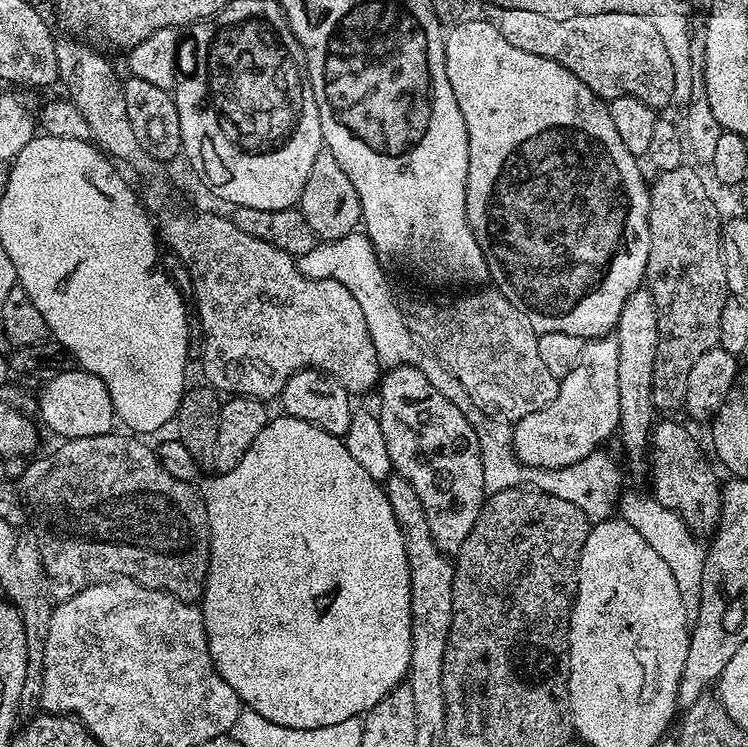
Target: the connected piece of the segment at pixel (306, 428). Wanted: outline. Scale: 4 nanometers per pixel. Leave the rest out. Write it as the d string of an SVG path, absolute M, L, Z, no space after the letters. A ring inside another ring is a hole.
M283 414L273 415L268 425L254 438L252 448L242 454L234 470L213 475L213 480L202 488L204 505L208 511L208 577L204 583L202 611L208 639L210 658L218 674L238 694L245 709L270 718L278 726L314 730L335 726L346 718L363 717L365 712L394 688L401 687L407 677L412 653L412 615L410 614L410 566L406 562L406 546L402 530L390 510L388 493L381 481L370 478L350 454L343 439L322 430L311 420L299 420Z

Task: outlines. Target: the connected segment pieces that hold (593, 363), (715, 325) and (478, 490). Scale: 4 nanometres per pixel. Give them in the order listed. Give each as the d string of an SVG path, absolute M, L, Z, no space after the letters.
M611 335L587 341L580 364L560 381L560 392L542 410L512 424L513 450L526 467L554 469L582 462L619 429L618 342Z
M681 166L675 168L674 170L666 170L665 172L660 172L657 175L657 180L654 179L650 184L650 258L648 259L648 270L646 273L646 287L649 292L652 293L652 297L654 298L654 306L656 307L656 313L658 314L658 334L660 337L658 338L658 354L654 358L654 406L658 410L664 410L664 408L677 408L677 410L683 409L684 399L686 398L686 382L690 378L690 370L694 367L694 362L698 362L698 358L702 358L702 354L706 354L706 350L710 350L711 348L717 347L720 343L720 326L719 323L722 321L722 312L723 306L726 301L730 298L730 293L728 291L728 283L726 282L726 270L724 269L724 263L722 262L722 254L720 253L720 230L722 227L722 215L720 216L720 212L716 209L716 204L712 201L712 196L708 193L708 188L704 185L704 180L699 176L698 173L695 172L695 167L692 166Z
M408 364L389 367L379 381L379 392L378 415L395 475L406 478L410 486L414 486L414 494L418 494L418 502L422 502L422 510L426 510L426 522L430 522L430 534L434 534L438 550L445 554L454 554L460 549L462 542L466 542L466 534L470 534L486 499L478 435L475 434L470 422L462 416L458 406L454 406L450 398L438 394L438 390L430 386L426 374L422 374L417 368L411 368Z

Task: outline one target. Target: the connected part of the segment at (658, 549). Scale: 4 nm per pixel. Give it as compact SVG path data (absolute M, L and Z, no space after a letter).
M628 494L621 495L618 503L618 516L634 526L654 551L663 558L666 566L670 566L670 574L674 574L674 582L678 582L678 594L682 602L689 606L699 605L700 602L700 565L704 562L705 549L700 548L697 533L689 528L681 516L674 510L659 504L654 498L648 500L631 500Z

